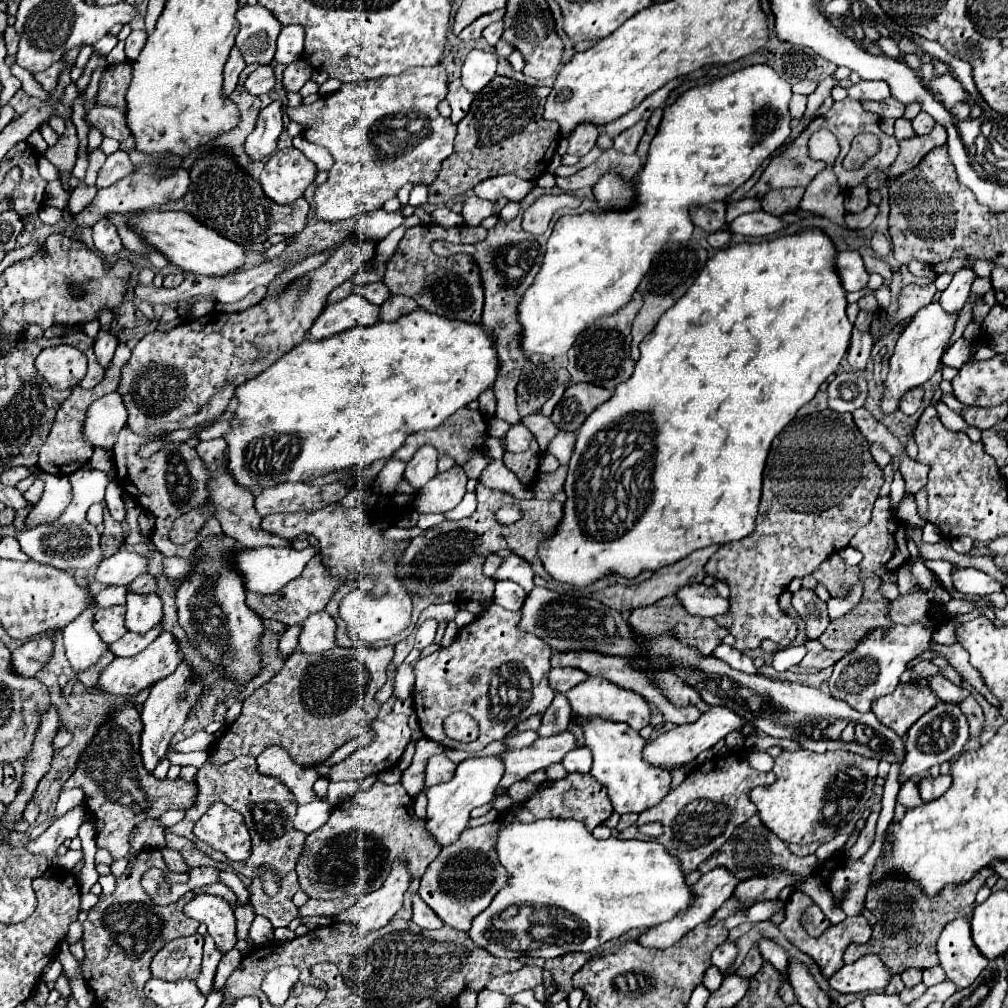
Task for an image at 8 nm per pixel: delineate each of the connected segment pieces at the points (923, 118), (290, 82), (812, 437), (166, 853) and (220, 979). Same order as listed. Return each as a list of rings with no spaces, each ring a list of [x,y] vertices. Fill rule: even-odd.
[[[920,112],[914,120],[912,120],[912,126],[914,126],[914,132],[918,134],[918,136],[922,136],[922,134],[928,134],[932,128],[934,128],[934,118],[930,116],[930,114],[926,114],[926,112]]]
[[[304,58],[292,62],[283,72],[282,82],[290,92],[299,92],[302,86],[308,81],[314,71],[313,67]],[[311,66],[311,67],[305,67]]]
[[[824,414],[832,420],[804,420],[794,418],[772,442],[766,468],[764,468],[764,486],[762,502],[756,516],[754,534],[748,534],[742,540],[724,544],[706,564],[708,576],[722,580],[730,588],[730,608],[714,620],[720,626],[726,626],[732,636],[736,636],[736,648],[758,648],[764,638],[788,646],[796,636],[796,624],[778,608],[778,596],[796,576],[808,576],[826,560],[832,552],[848,546],[854,534],[866,526],[872,518],[872,506],[878,498],[882,486],[882,470],[870,456],[868,442],[856,430],[850,414]]]
[[[162,850],[162,856],[164,856],[168,870],[172,870],[172,872],[176,872],[176,864],[184,864],[184,858],[176,850]]]
[[[236,948],[232,950],[232,954],[224,954],[220,960],[220,966],[218,966],[214,988],[222,988],[226,984],[226,980],[230,978],[230,974],[240,966],[240,962],[242,962],[242,954]]]

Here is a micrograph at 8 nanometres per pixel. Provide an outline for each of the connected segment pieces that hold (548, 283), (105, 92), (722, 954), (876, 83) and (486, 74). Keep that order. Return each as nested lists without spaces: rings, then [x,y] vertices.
[[[752,64],[710,84],[690,88],[680,94],[674,104],[666,106],[658,134],[650,144],[646,164],[632,180],[632,188],[636,192],[632,206],[568,214],[556,222],[554,232],[548,238],[548,252],[544,256],[542,270],[518,306],[524,328],[524,354],[562,356],[574,346],[574,340],[584,330],[594,326],[600,318],[612,316],[624,308],[650,270],[654,256],[672,242],[686,242],[692,238],[694,224],[690,210],[708,202],[726,200],[784,140],[788,140],[792,132],[792,116],[788,110],[790,98],[792,86],[772,66]]]
[[[126,60],[116,66],[106,66],[100,78],[98,104],[120,108],[126,114],[126,92],[132,80],[132,62]]]
[[[724,942],[722,946],[718,946],[718,948],[714,950],[714,954],[712,954],[712,964],[718,966],[722,974],[726,974],[728,968],[730,968],[730,964],[732,964],[734,958],[736,958],[736,952],[738,952],[738,950],[736,950],[736,946],[734,946],[732,942]]]
[[[860,80],[848,88],[848,98],[852,100],[886,100],[890,90],[882,80]]]
[[[472,50],[462,66],[462,84],[472,94],[480,92],[496,76],[496,56]]]

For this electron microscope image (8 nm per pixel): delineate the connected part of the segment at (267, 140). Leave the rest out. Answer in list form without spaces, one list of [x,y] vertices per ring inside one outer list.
[[[274,100],[264,110],[260,110],[256,128],[246,140],[246,152],[254,160],[270,156],[276,150],[280,132],[282,132],[282,102]]]

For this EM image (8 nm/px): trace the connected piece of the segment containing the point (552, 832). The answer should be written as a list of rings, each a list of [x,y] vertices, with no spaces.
[[[550,818],[532,824],[510,824],[498,834],[496,850],[510,878],[492,906],[474,918],[468,934],[478,946],[500,958],[556,958],[566,952],[590,952],[628,930],[648,930],[668,922],[674,914],[688,910],[696,900],[692,886],[686,884],[680,860],[660,842],[620,840],[614,836],[596,840],[578,820]]]

